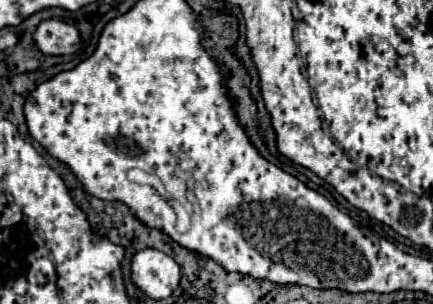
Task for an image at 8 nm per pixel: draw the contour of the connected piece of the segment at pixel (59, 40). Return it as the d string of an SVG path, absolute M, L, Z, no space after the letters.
M51 19L39 23L35 29L35 41L45 55L71 55L81 43L81 33L65 21Z

